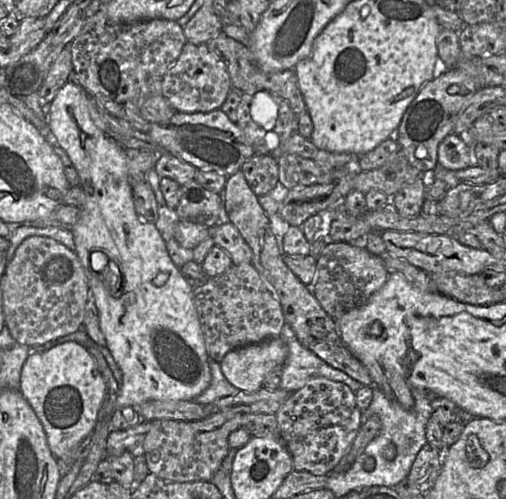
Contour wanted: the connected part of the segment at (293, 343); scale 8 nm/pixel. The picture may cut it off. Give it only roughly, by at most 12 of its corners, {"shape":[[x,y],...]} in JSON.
{"shape":[[286,323],[280,389],[293,393],[315,377],[363,386],[304,347]]}

